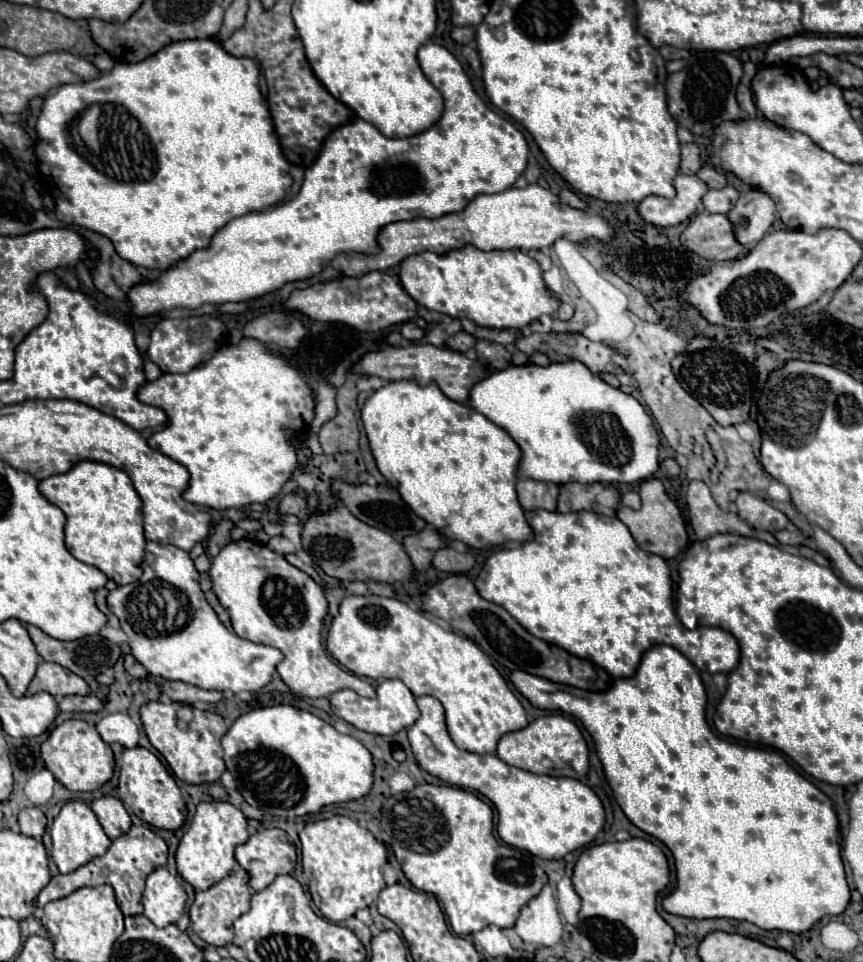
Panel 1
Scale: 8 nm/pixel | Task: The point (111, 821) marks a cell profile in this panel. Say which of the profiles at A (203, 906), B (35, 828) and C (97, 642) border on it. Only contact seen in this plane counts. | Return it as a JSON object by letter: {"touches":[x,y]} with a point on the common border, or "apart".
{"A":"apart","B":"apart","C":"apart"}

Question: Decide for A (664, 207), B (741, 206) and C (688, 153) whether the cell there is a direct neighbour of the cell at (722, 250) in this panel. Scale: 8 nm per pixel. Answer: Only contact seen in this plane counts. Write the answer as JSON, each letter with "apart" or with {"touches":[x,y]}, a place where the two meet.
{"A":{"touches":[693,215]},"B":{"touches":[734,232]},"C":"apart"}

